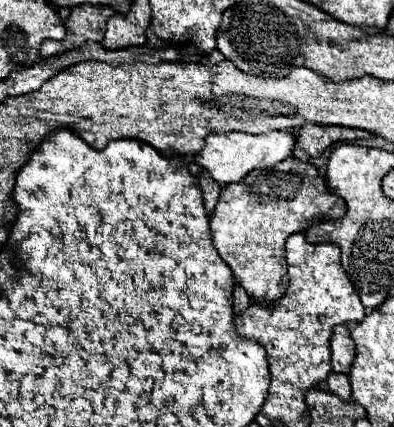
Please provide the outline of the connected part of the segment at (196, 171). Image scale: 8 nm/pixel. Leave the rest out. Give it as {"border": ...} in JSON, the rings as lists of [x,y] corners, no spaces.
{"border":[[[190,164],[190,172],[198,178],[198,182],[200,182],[200,188],[202,188],[202,192],[204,192],[204,206],[206,206],[206,212],[208,214],[212,214],[214,212],[214,206],[216,206],[216,202],[218,202],[218,196],[220,196],[220,184],[216,184],[214,180],[212,180],[212,176],[208,176],[208,172],[204,170],[204,168],[200,168],[198,164]]]}

